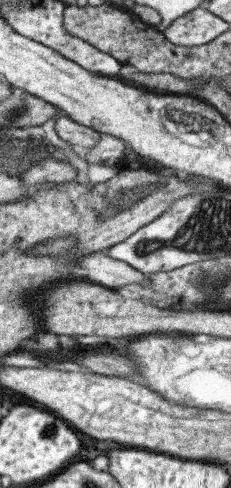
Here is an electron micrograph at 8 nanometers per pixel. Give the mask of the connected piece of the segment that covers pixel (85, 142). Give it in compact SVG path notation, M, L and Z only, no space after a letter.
M68 116L55 119L53 129L58 138L81 153L94 148L94 144L100 140L100 132L78 125L78 123L72 121Z

